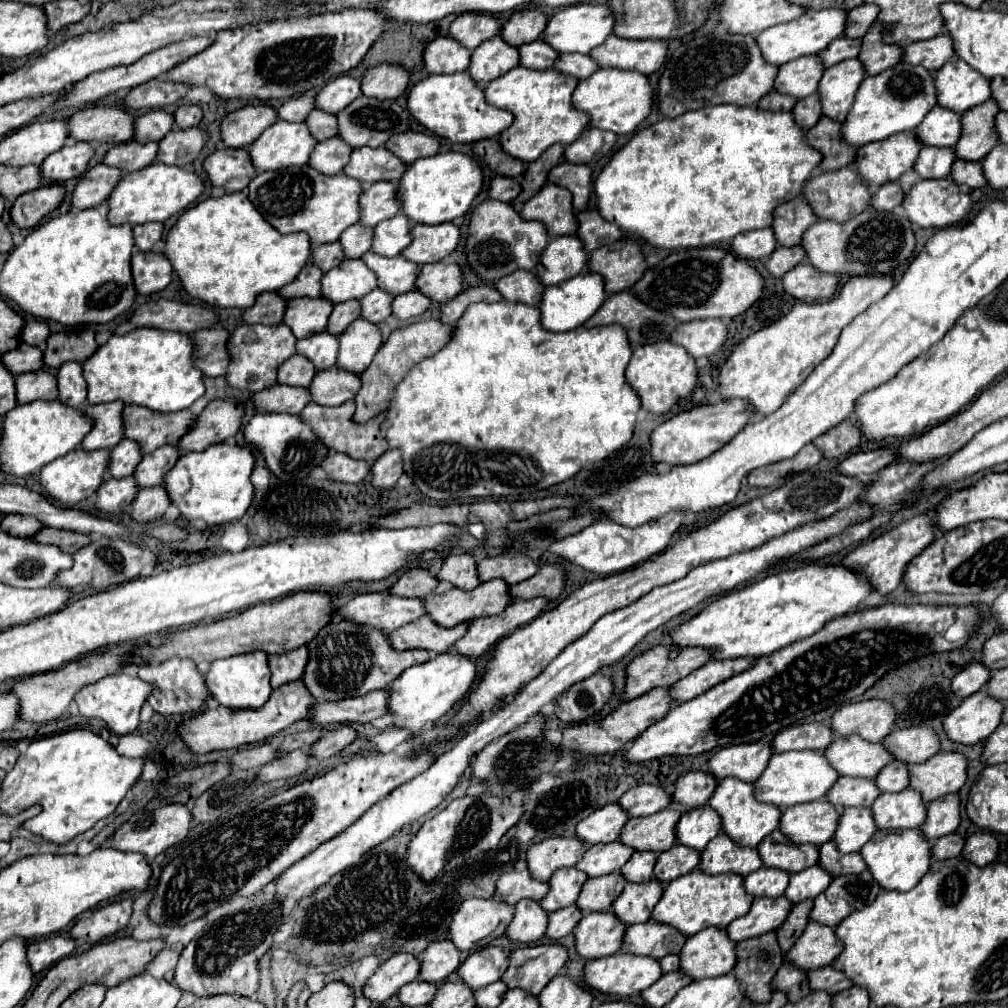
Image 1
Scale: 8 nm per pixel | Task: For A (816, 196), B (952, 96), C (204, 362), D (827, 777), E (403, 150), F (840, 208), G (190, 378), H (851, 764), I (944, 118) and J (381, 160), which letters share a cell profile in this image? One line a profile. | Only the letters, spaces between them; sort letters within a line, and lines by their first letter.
A F
B
C
D
E
G
H
I
J

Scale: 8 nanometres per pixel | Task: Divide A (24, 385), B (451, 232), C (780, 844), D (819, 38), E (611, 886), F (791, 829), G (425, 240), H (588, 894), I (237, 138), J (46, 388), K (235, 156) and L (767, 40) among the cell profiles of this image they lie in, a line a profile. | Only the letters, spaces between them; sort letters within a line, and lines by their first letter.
A J
B G
C
D L
E H
F
I
K

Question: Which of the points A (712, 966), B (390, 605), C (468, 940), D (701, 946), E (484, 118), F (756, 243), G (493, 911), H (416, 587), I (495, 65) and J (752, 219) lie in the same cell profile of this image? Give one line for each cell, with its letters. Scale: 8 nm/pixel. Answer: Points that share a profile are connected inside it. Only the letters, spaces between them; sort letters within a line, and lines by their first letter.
A D
B
C G
E
F
H
I
J

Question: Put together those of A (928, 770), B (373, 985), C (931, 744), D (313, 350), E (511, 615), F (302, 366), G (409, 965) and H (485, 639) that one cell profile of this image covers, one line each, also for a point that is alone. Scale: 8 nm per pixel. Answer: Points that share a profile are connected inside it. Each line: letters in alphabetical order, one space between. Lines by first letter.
A
B G
C
D
E H
F

